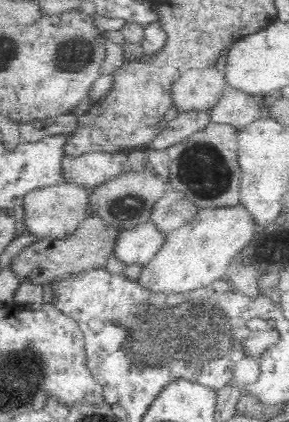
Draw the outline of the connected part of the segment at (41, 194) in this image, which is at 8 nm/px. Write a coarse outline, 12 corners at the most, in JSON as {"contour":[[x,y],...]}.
{"contour":[[63,182],[27,193],[25,229],[73,233],[87,219],[88,191]]}

